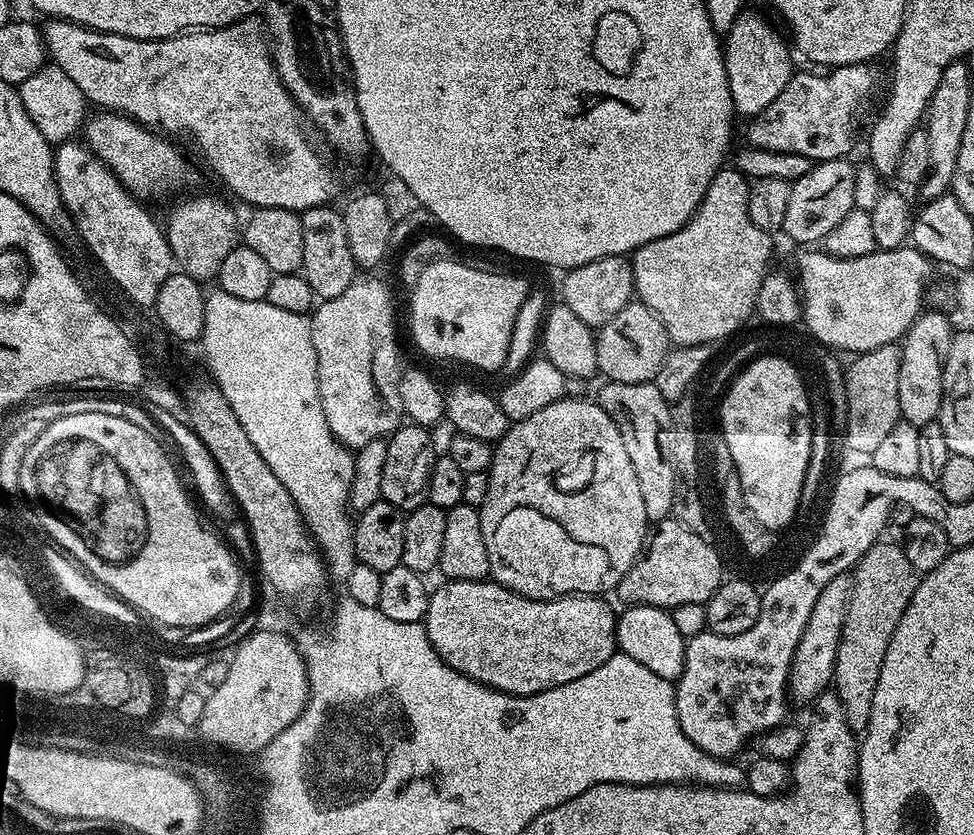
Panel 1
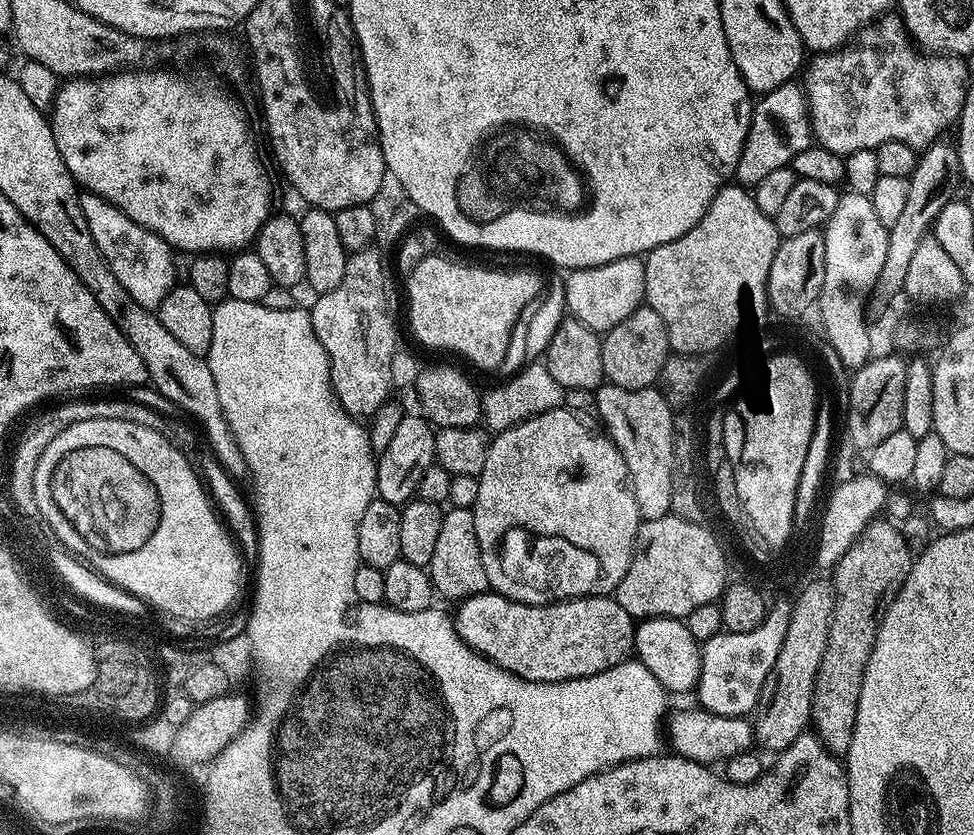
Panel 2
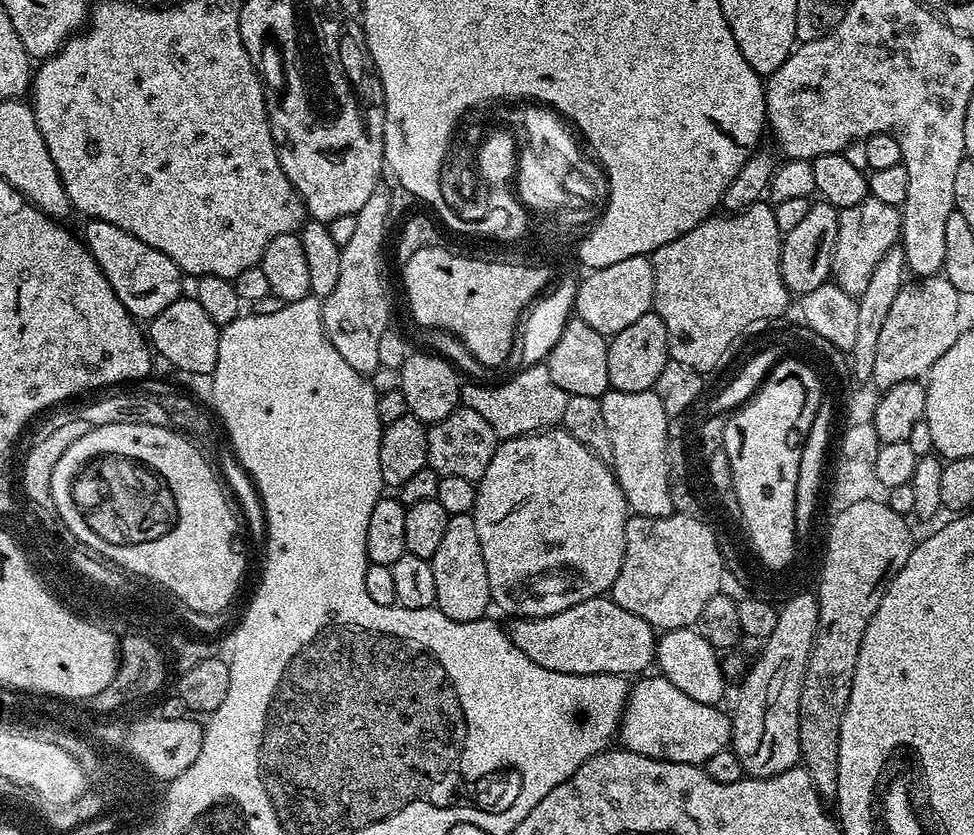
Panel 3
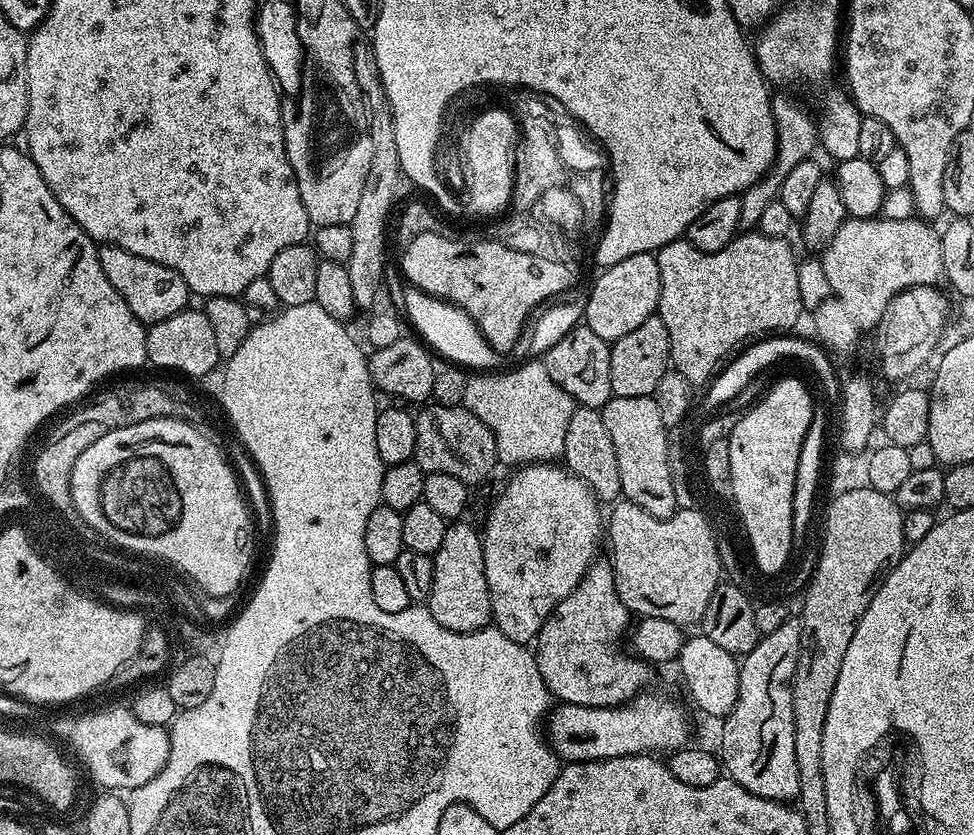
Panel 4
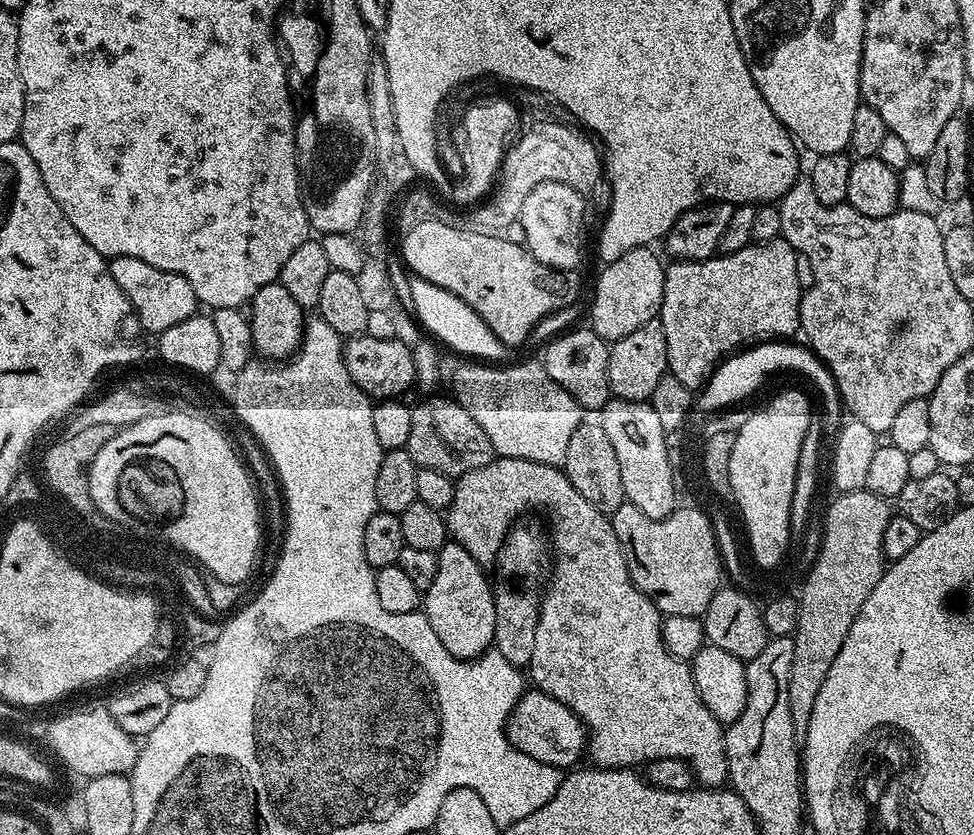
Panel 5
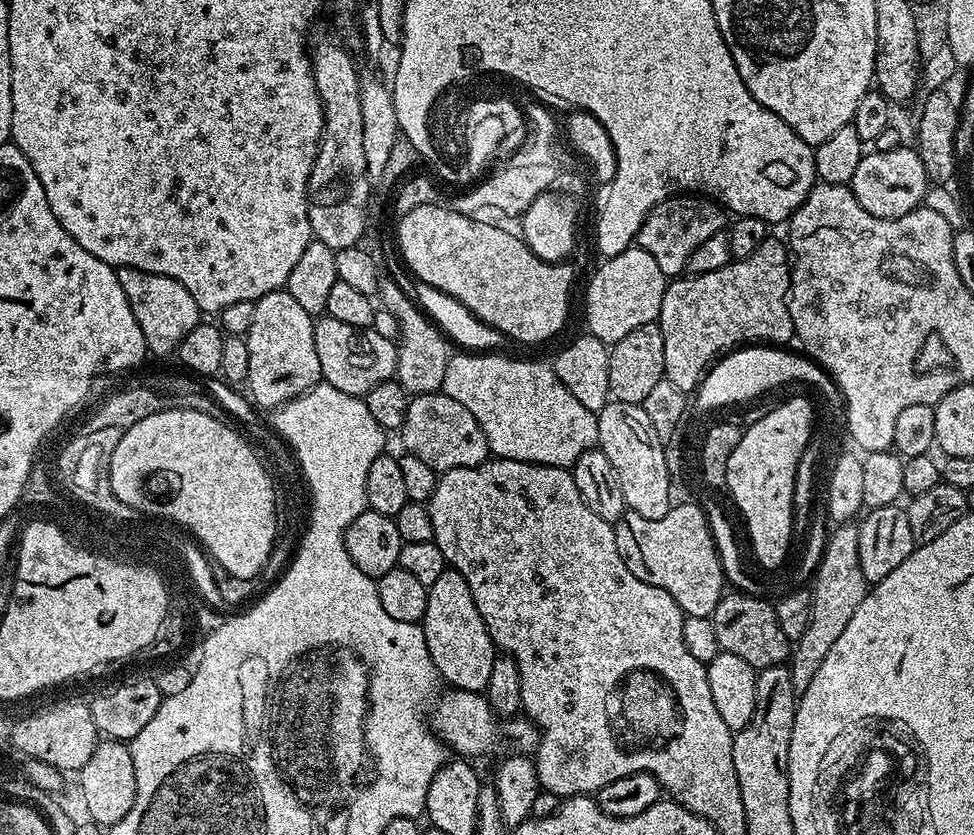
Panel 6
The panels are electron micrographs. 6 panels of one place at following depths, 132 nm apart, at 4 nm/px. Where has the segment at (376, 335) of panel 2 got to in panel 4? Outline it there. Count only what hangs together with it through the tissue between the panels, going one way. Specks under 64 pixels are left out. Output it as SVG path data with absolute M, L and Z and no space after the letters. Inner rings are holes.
M375 63L359 65L356 73L358 86L364 95L368 109L368 123L372 129L372 157L370 171L366 174L366 186L362 186L362 198L358 201L358 214L354 214L350 225L354 234L354 251L347 262L350 286L354 290L357 309L371 309L375 295L381 290L384 280L384 231L388 228L388 215L397 203L393 195L394 185L401 174L398 158L398 142L394 142L392 110L388 106L388 96L380 83L380 72Z

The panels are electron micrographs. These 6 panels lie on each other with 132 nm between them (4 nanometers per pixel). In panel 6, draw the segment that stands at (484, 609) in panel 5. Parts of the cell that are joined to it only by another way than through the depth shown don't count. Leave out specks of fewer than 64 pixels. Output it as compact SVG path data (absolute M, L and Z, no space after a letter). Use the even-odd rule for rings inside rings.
M445 567L434 586L428 588L422 627L437 677L443 683L445 680L452 684L448 686L453 689L483 693L490 682L498 649L482 622L482 614L478 614L478 606L474 606L474 596L470 594L470 586L466 586L466 578L453 568Z

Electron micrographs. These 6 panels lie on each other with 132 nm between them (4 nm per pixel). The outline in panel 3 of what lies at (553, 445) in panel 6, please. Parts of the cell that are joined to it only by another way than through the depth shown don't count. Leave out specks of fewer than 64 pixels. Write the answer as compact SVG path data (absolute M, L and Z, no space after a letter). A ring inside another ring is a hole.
M544 362L521 367L505 384L496 384L493 388L487 388L484 382L468 383L460 389L463 407L482 414L482 418L494 426L494 434L500 440L542 432L545 428L559 425L566 414L568 392L554 383L548 365Z

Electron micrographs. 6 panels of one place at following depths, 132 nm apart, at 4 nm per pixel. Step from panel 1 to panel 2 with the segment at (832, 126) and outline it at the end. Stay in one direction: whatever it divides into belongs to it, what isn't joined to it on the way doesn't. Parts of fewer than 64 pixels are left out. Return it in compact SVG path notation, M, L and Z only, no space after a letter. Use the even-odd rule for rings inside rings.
M789 82L778 86L773 92L765 92L752 105L752 124L738 158L734 177L741 186L755 186L773 170L791 165L795 156L810 147L810 121L808 107L801 85Z

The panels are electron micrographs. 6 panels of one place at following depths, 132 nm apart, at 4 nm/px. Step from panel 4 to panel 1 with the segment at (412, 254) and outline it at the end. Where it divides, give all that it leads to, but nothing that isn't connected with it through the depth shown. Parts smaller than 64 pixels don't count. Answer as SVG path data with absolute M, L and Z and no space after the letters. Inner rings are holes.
M459 259L435 261L422 270L421 277L416 285L410 288L412 294L412 340L428 356L437 356L440 360L457 360L460 364L469 364L472 368L481 368L484 372L503 369L506 354L510 346L510 338L514 330L514 318L518 318L518 310L522 310L522 302L526 302L530 285L520 276L507 276L504 272L483 272L480 268L471 268L468 264L459 264Z

